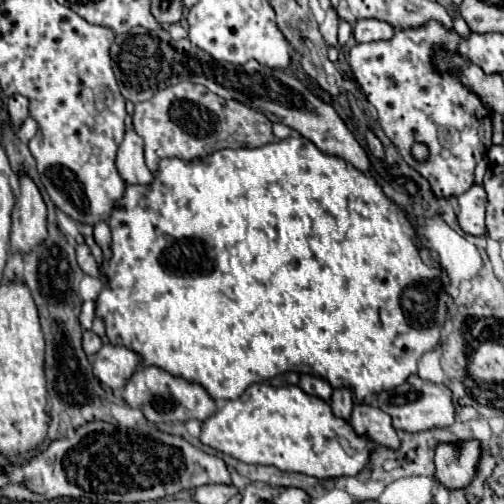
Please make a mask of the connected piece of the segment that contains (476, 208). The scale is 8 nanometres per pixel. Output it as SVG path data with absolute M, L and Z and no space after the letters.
M473 185L469 191L457 197L459 199L459 227L467 235L483 237L485 235L485 205L487 205L487 193L483 187Z

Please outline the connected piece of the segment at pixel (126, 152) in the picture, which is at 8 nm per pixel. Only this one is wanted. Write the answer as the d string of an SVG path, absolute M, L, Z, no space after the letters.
M125 131L125 139L117 151L117 169L125 183L151 183L153 173L143 159L143 139L133 131Z

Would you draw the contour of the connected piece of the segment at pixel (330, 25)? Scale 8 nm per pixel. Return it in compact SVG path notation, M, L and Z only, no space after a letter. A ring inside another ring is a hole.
M327 9L327 17L321 23L321 35L325 39L327 47L337 47L337 13L333 9Z

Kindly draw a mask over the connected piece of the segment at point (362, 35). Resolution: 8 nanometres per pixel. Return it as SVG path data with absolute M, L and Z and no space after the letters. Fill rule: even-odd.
M363 19L357 21L355 25L355 39L359 43L365 41L387 41L389 37L393 37L393 27L385 21L377 21L377 19Z

